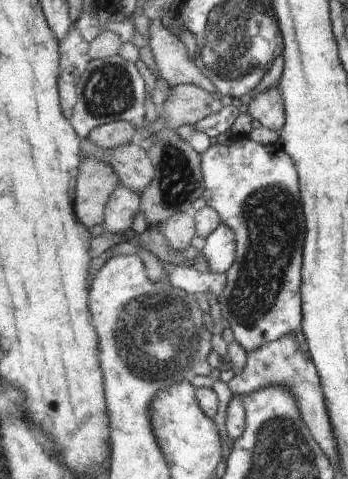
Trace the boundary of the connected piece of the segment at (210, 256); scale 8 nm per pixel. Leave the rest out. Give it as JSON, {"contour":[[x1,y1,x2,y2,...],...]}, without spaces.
{"contour":[[221,224,209,234,202,252,211,267,212,273,227,273,236,258,234,233,231,228]]}

